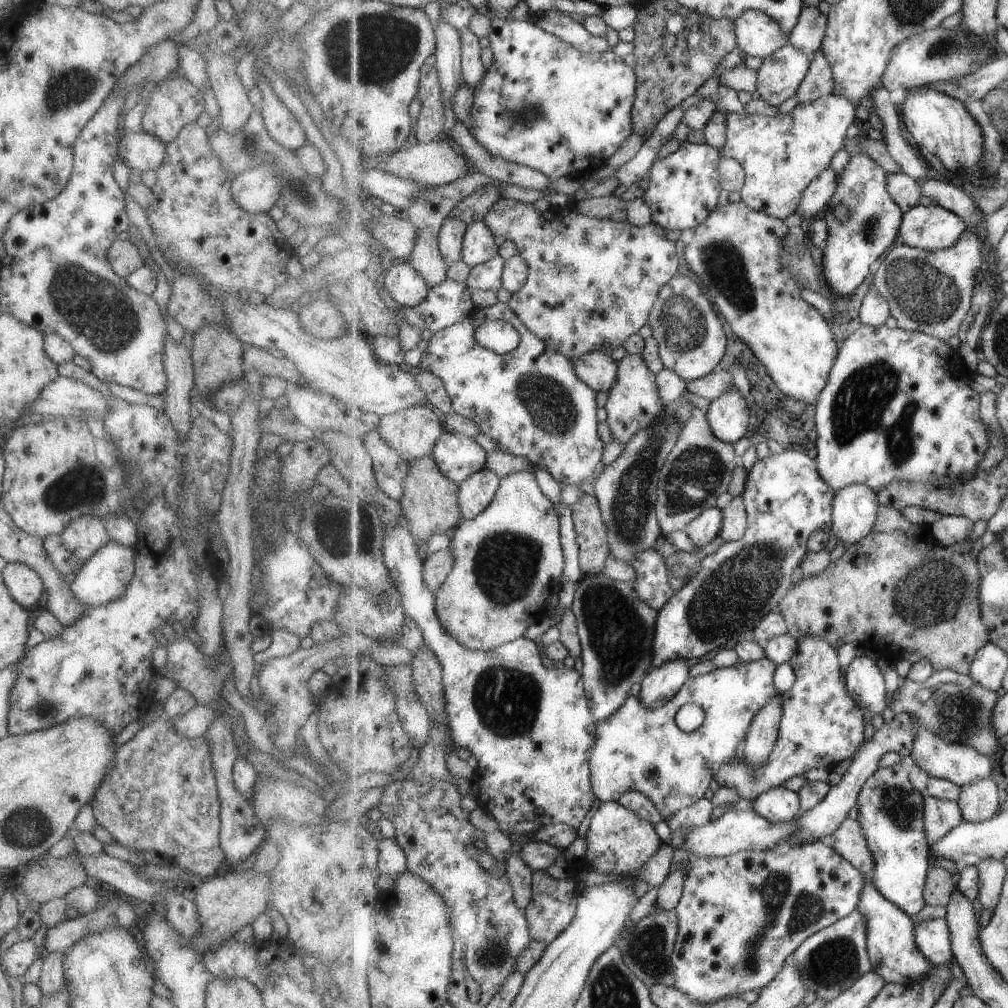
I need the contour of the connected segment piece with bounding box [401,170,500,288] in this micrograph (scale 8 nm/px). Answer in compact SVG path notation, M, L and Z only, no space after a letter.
M472 170L467 176L456 180L454 183L423 189L413 201L413 204L408 209L402 211L401 214L408 217L416 226L418 234L408 263L424 277L431 288L442 283L448 277L449 266L440 251L439 240L440 230L444 225L446 217L450 216L451 211L457 204L465 200L468 196L471 196L471 193L474 193L477 189L499 184L500 181L497 179L492 179L487 175L481 174L479 171Z

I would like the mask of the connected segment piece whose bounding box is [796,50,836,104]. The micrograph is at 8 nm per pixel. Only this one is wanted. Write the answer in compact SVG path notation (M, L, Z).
M819 50L813 54L812 65L797 91L796 100L803 104L815 102L819 97L833 95L835 86L830 62Z

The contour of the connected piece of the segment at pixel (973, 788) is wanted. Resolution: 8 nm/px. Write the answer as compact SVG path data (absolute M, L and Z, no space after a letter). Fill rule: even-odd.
M993 778L977 779L965 785L957 802L961 805L963 820L972 823L993 818L1002 807L999 788Z

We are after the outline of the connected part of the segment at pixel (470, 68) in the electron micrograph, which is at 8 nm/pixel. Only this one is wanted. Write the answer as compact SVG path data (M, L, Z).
M469 26L461 30L462 36L462 67L464 70L464 82L476 88L481 84L484 79L488 68L485 68L482 59L482 48L479 44L480 36L475 34Z

